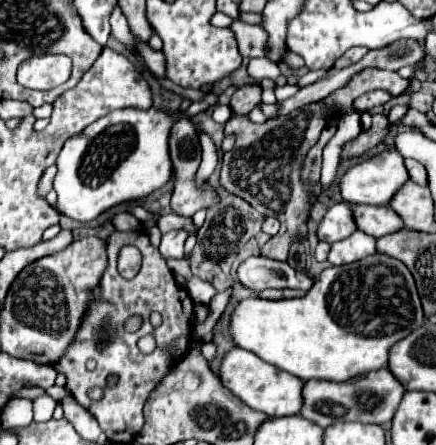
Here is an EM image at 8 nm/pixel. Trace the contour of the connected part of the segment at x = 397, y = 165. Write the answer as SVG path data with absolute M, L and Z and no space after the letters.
M384 151L360 165L354 165L342 179L340 179L340 193L344 201L354 205L390 205L392 197L398 189L408 181L408 169L404 165L404 157L398 151Z

